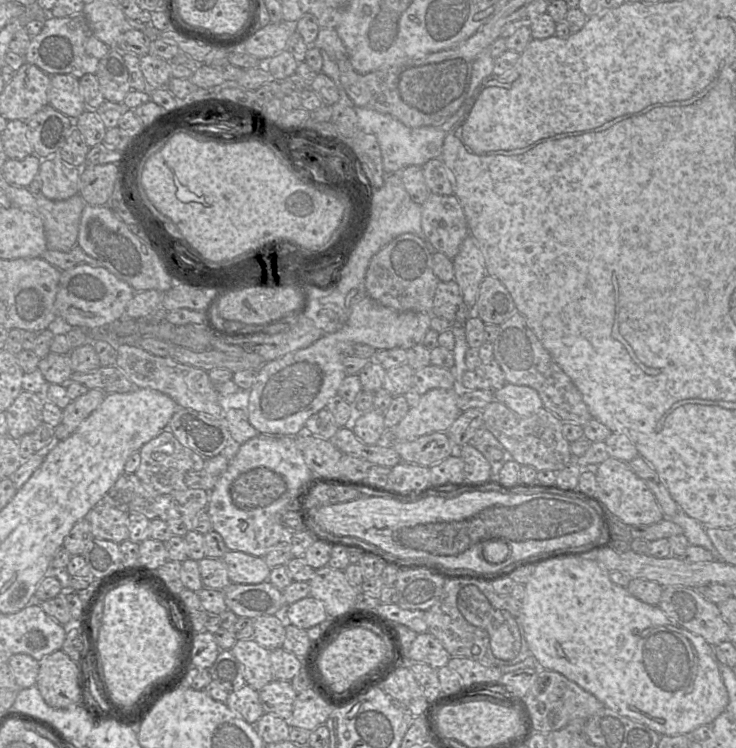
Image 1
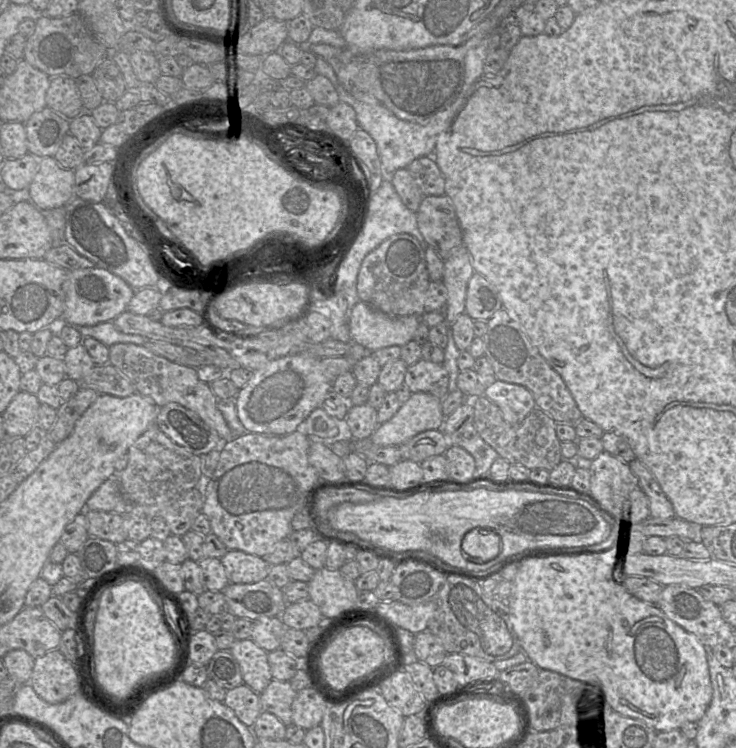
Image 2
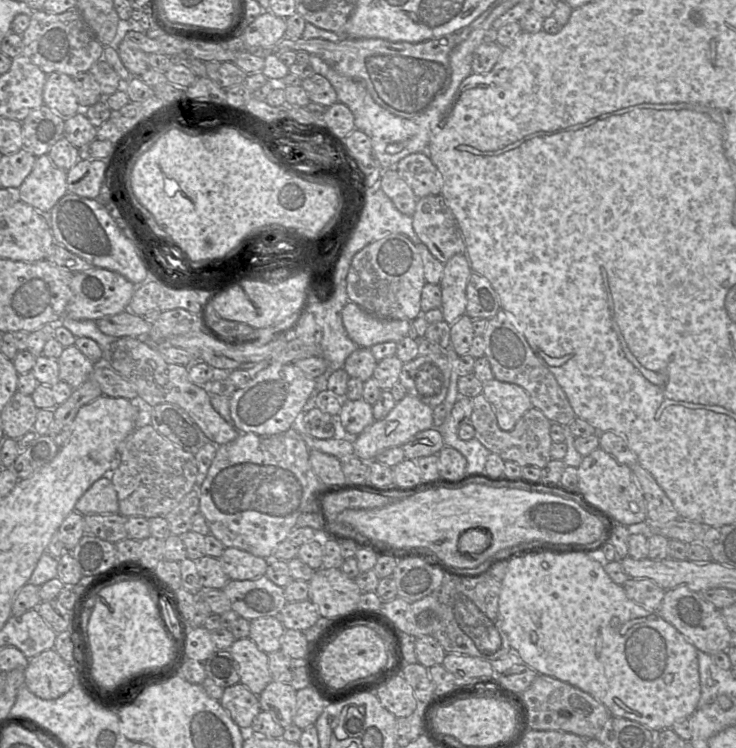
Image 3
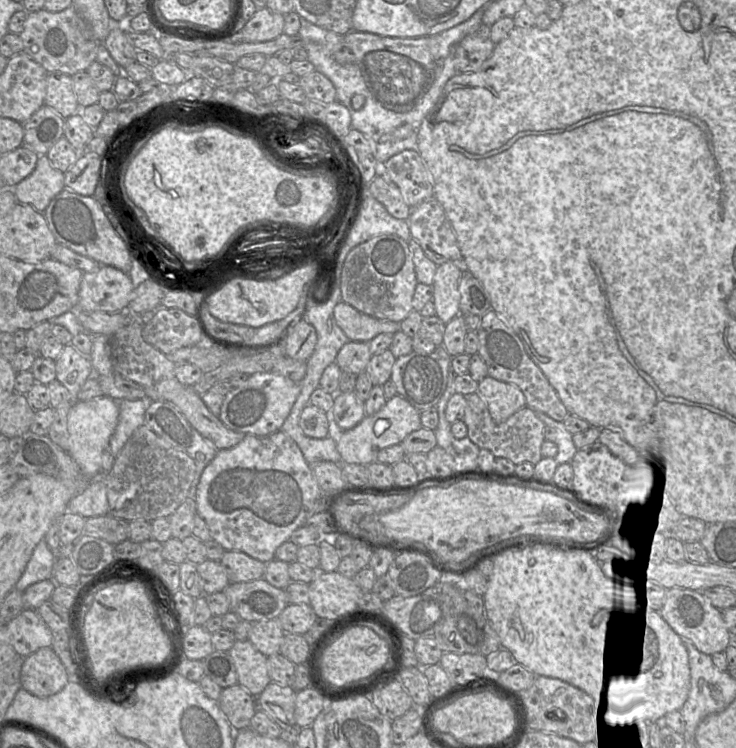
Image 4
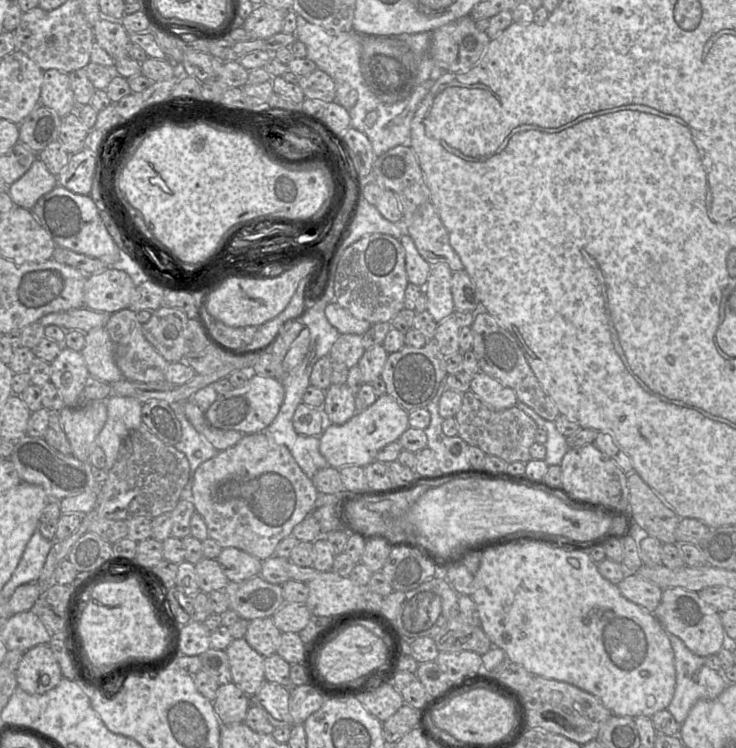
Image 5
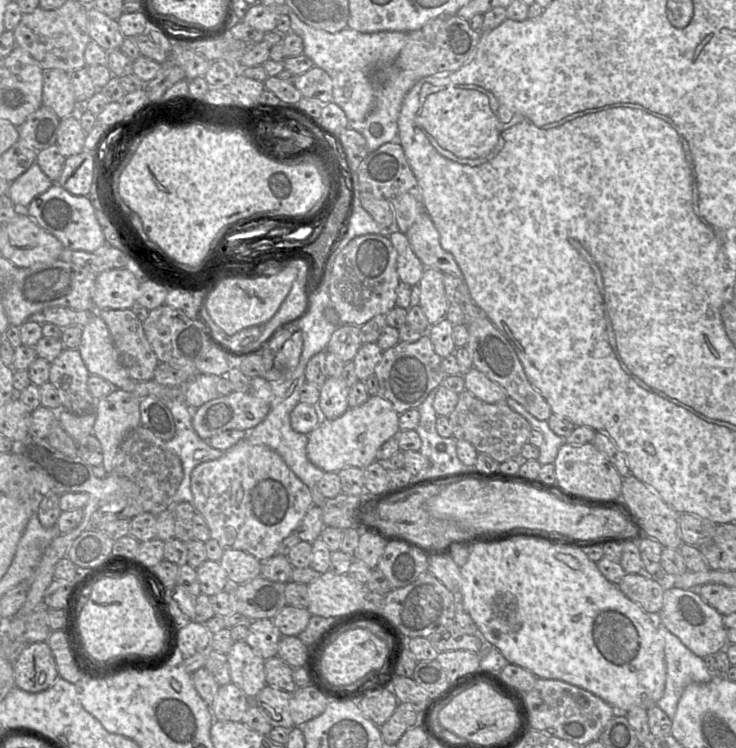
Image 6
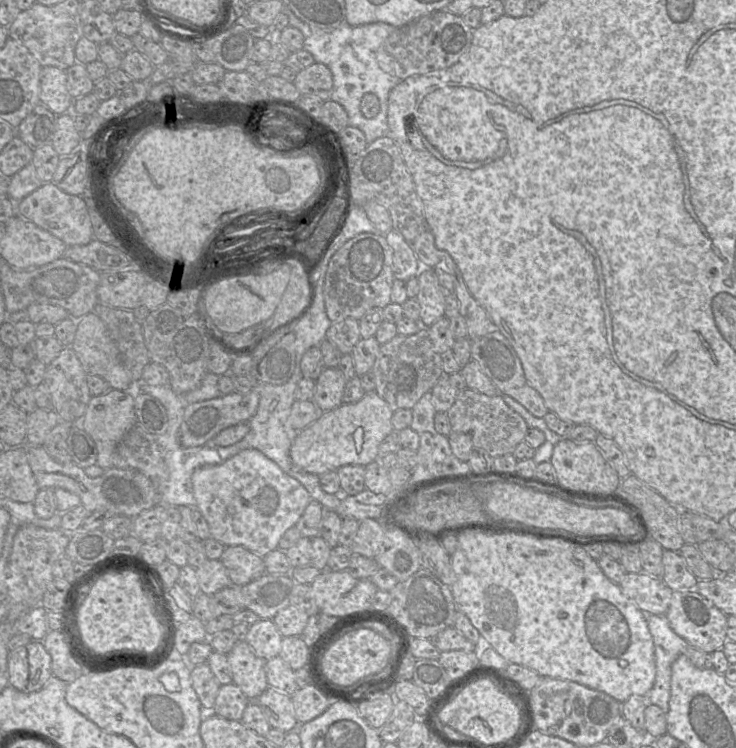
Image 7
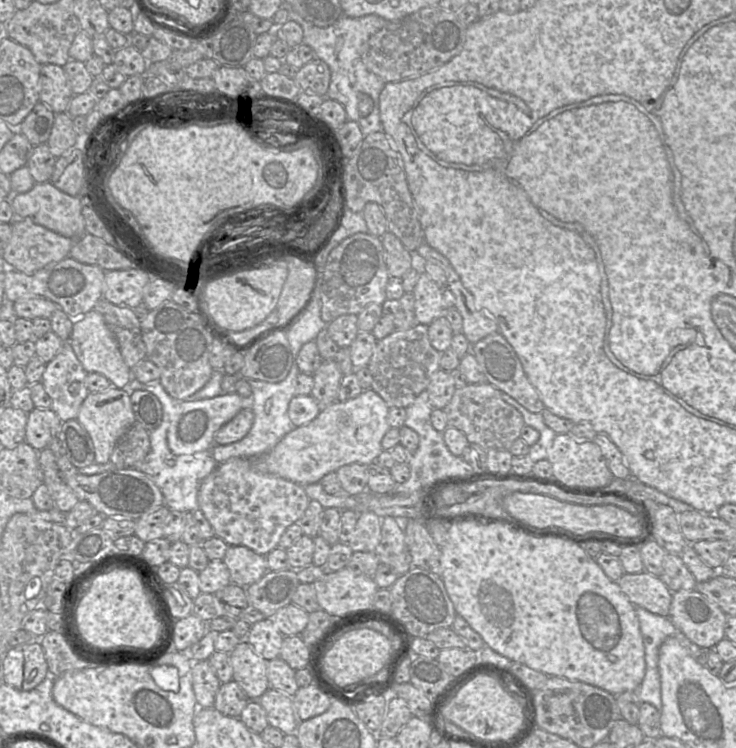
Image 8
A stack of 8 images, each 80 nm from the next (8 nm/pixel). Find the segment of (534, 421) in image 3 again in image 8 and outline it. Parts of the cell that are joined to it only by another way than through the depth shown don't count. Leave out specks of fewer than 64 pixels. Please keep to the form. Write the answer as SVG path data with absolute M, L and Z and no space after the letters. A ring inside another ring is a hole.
M489 383L467 384L456 388L450 402L444 407L448 427L463 432L470 444L482 448L508 450L520 437L525 422L521 413L501 398L502 391Z

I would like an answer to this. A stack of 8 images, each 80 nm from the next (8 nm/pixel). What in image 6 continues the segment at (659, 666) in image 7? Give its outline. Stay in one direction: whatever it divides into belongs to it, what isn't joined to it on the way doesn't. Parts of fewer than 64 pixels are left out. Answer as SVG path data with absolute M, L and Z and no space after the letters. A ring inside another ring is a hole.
M657 623L664 641L666 682L664 694L657 702L672 720L685 687L691 683L707 683L714 675L708 671L703 658L689 650L668 628Z

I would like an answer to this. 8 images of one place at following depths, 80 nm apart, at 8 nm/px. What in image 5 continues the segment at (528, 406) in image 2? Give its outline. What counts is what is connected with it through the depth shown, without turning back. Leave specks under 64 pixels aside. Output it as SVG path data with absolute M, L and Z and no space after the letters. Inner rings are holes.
M478 372L471 378L470 391L495 411L515 407L518 402L514 390L483 372Z

